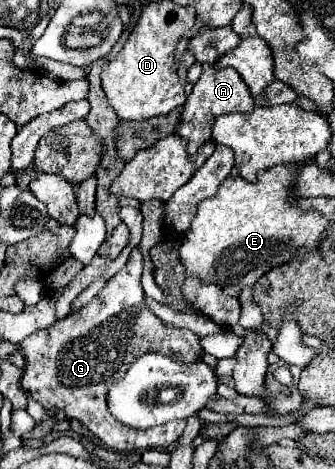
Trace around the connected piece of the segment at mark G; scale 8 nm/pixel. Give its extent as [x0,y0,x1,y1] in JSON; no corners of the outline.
[19,247,201,453]

